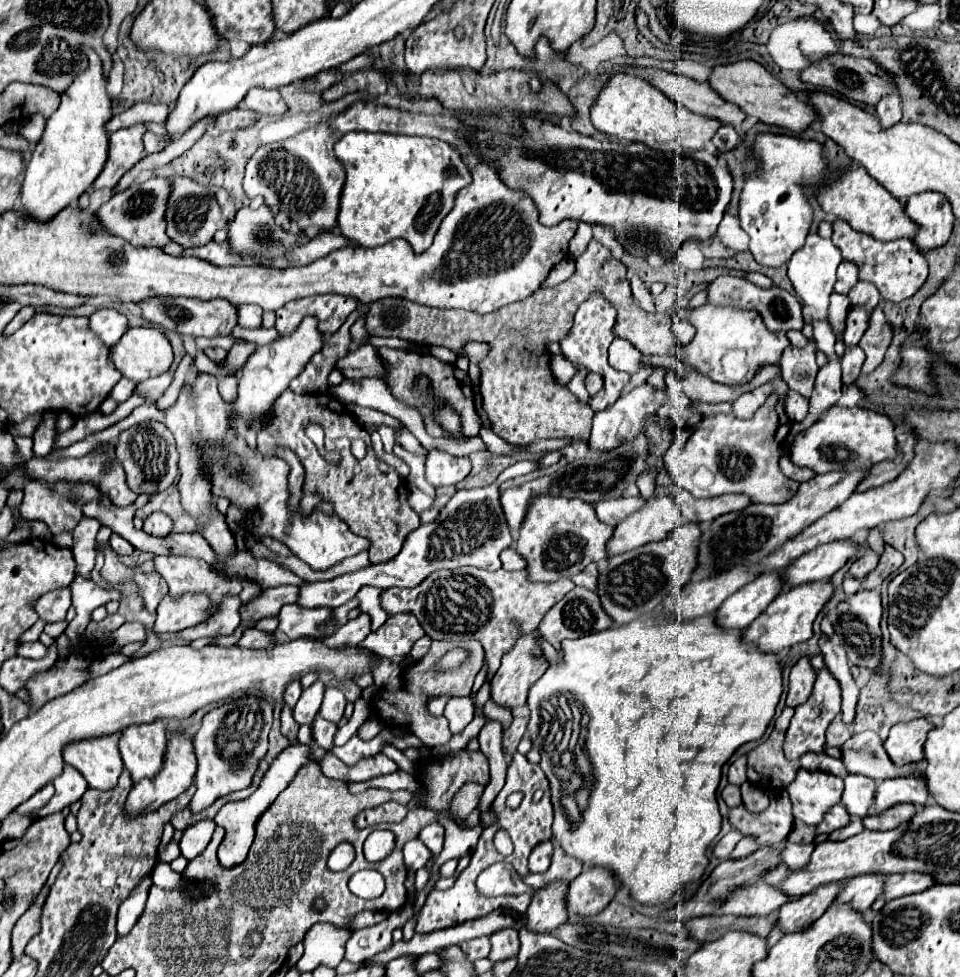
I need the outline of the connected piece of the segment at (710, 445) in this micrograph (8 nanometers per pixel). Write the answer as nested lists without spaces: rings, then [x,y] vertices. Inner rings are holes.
[[[782,376],[770,380],[770,384],[772,396],[768,396],[768,400],[750,420],[738,420],[730,414],[706,416],[686,434],[682,434],[684,440],[676,440],[676,444],[670,446],[664,462],[677,487],[688,490],[696,498],[744,492],[752,498],[752,502],[764,504],[782,504],[796,494],[800,484],[784,476],[778,466],[782,440],[788,436],[792,426],[784,410],[790,388]]]

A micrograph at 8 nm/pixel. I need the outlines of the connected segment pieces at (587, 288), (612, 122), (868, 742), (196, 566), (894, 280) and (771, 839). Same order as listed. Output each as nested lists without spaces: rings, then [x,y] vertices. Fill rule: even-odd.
[[[592,240],[586,252],[576,260],[576,272],[566,282],[552,288],[540,288],[528,296],[528,300],[508,304],[508,308],[500,308],[500,312],[480,316],[464,310],[428,308],[404,298],[384,298],[372,302],[364,318],[370,336],[408,338],[414,342],[446,346],[456,354],[460,354],[460,348],[468,340],[488,342],[490,354],[480,362],[480,394],[492,430],[502,440],[522,446],[540,438],[570,436],[574,440],[588,440],[594,410],[578,402],[566,386],[554,380],[546,342],[562,340],[572,326],[578,306],[596,292],[610,300],[618,310],[618,322],[614,326],[616,336],[630,340],[648,356],[680,354],[682,346],[674,338],[672,318],[668,314],[660,314],[658,318],[658,314],[642,312],[630,292],[630,282],[626,282],[626,266],[596,240]]]
[[[618,72],[608,78],[604,88],[600,90],[598,98],[590,108],[592,124],[612,136],[612,138],[626,138],[632,142],[642,142],[652,150],[660,152],[684,152],[684,150],[702,150],[716,134],[720,122],[708,120],[704,116],[696,116],[688,112],[688,108],[678,106],[674,100],[668,100],[664,92],[654,88],[640,76]]]
[[[876,732],[854,734],[842,746],[842,754],[844,754],[844,766],[850,774],[862,774],[876,782],[896,776],[920,776],[924,780],[924,764],[922,762],[906,766],[892,764]]]
[[[156,556],[156,570],[166,580],[170,596],[184,596],[188,592],[204,592],[212,600],[210,612],[216,614],[224,596],[238,594],[240,582],[236,578],[216,578],[210,564],[184,556]]]
[[[834,220],[832,242],[842,250],[844,260],[852,260],[860,266],[860,280],[874,282],[880,290],[880,296],[890,302],[902,302],[916,294],[928,276],[926,258],[918,252],[910,238],[898,238],[892,242],[880,242],[868,234],[856,232],[848,222]]]
[[[786,789],[772,796],[771,807],[764,812],[748,812],[744,804],[730,810],[730,824],[742,834],[754,834],[760,846],[772,846],[782,842],[792,830],[792,808]],[[790,810],[790,814],[786,814]]]

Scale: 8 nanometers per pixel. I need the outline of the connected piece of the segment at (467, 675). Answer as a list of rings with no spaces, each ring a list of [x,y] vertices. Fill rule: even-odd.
[[[434,640],[432,642],[432,648],[430,652],[420,660],[416,662],[412,668],[408,668],[404,672],[404,686],[402,690],[398,692],[388,692],[388,690],[380,690],[376,696],[374,696],[374,702],[372,702],[372,708],[378,712],[378,716],[392,724],[392,726],[406,726],[410,728],[418,738],[422,738],[422,742],[430,748],[434,746],[442,746],[442,744],[448,744],[450,738],[452,738],[452,732],[448,728],[448,720],[446,718],[434,718],[428,714],[426,710],[426,702],[428,702],[428,696],[438,696],[438,694],[451,694],[453,696],[469,696],[472,690],[472,684],[474,684],[474,678],[476,674],[480,672],[482,668],[482,662],[484,660],[484,648],[478,640],[468,640],[468,644],[454,644],[454,642],[448,642],[448,640]],[[454,646],[464,646],[470,650],[470,660],[464,662],[460,668],[456,670],[448,670],[448,672],[436,672],[434,670],[434,662],[450,648]]]

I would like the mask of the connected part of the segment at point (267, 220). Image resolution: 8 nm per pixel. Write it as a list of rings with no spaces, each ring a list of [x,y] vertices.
[[[262,204],[256,210],[252,210],[250,206],[244,206],[236,212],[234,220],[228,222],[228,244],[232,244],[232,252],[250,254],[250,256],[258,258],[260,262],[268,262],[268,260],[276,260],[280,256],[286,256],[290,252],[290,248],[306,244],[308,240],[312,240],[312,236],[304,230],[292,234],[292,232],[286,232],[282,226],[278,226],[274,222],[272,210],[266,204]]]

